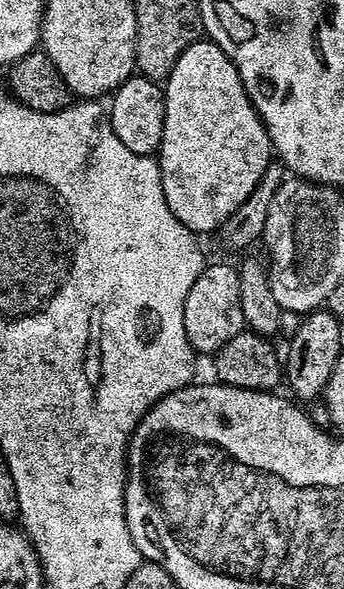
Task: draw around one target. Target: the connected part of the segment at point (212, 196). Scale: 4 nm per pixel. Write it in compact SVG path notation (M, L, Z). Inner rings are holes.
M201 39L195 41L190 47L186 47L186 51L182 51L182 55L178 55L178 63L174 63L168 80L163 82L162 88L164 91L164 130L162 131L162 143L158 150L162 195L166 195L166 203L170 207L170 211L174 211L174 215L187 229L197 235L215 234L220 226L226 223L226 219L230 219L230 215L234 215L234 211L238 211L238 207L242 207L242 203L246 203L246 199L250 199L254 187L258 187L262 175L268 169L269 161L274 157L272 141L268 138L264 122L261 121L252 101L246 95L246 87L234 67L234 63L211 39Z

